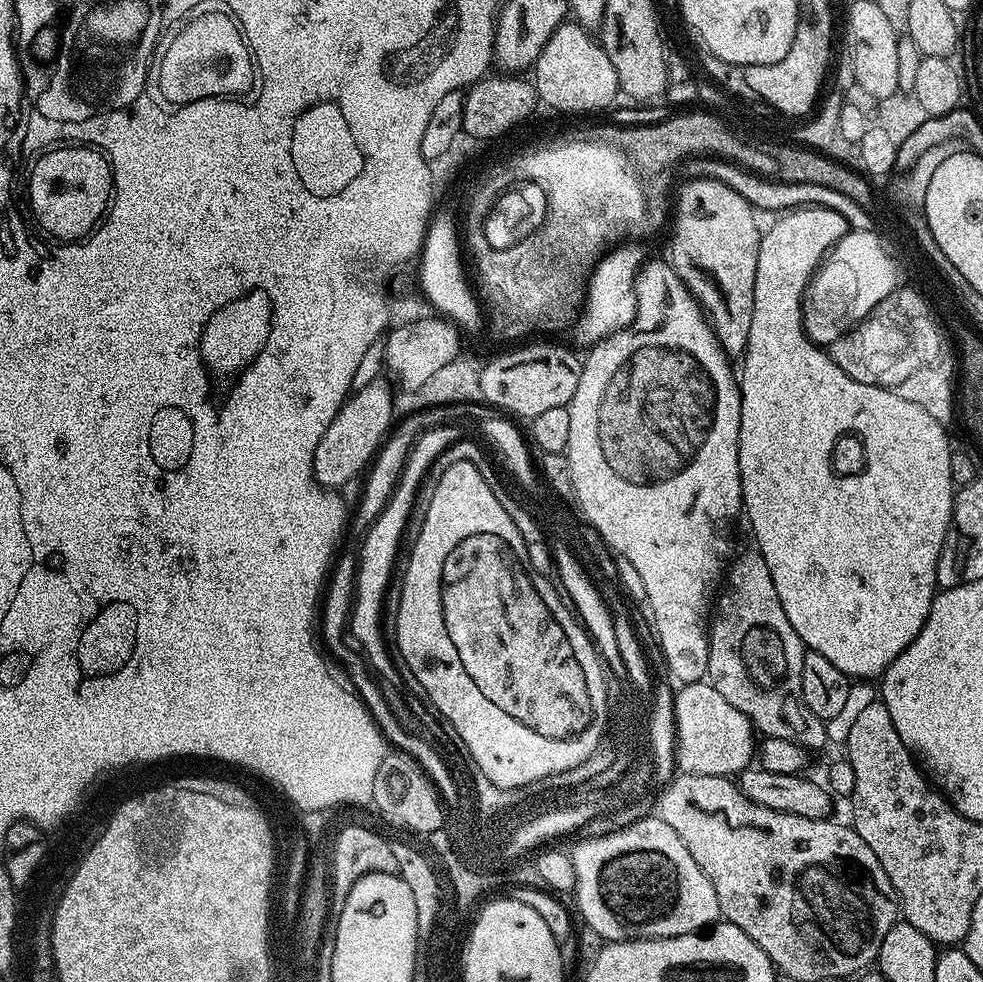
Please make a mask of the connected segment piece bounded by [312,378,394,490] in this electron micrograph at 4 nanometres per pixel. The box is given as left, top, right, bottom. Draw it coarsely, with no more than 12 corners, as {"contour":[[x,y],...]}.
{"contour":[[383,379],[353,391],[314,450],[312,473],[340,490],[393,427]]}

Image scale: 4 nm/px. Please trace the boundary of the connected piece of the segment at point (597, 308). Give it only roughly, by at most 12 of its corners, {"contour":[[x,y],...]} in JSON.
{"contour":[[640,240],[609,249],[587,281],[573,340],[592,347],[632,324]]}

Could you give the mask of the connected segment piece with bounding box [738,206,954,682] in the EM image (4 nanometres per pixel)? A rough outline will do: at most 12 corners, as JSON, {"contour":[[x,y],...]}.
{"contour":[[848,220],[760,238],[743,515],[857,681],[918,638],[953,445],[804,332]]}

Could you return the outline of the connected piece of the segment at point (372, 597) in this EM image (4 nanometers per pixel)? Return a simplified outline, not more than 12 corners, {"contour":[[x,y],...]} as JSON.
{"contour":[[462,434],[418,436],[358,551],[348,630],[369,667],[399,681],[380,626],[398,542],[427,472]]}

